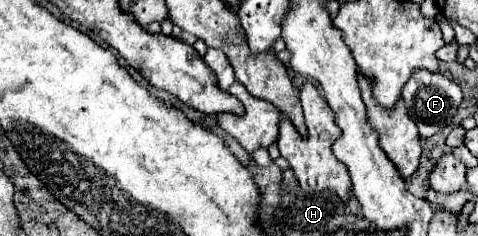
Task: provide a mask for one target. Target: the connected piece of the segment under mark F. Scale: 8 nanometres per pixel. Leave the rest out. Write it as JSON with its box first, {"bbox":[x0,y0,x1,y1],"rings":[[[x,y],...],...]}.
{"bbox":[402,70,462,140],"rings":[[[418,70],[406,82],[406,86],[402,90],[402,98],[404,98],[404,104],[410,112],[410,118],[418,126],[420,138],[426,140],[426,138],[442,132],[450,124],[450,120],[456,116],[458,106],[462,104],[462,88],[456,82],[452,82],[450,78],[442,76],[442,74],[432,74],[432,72],[426,72],[426,70]]]}

